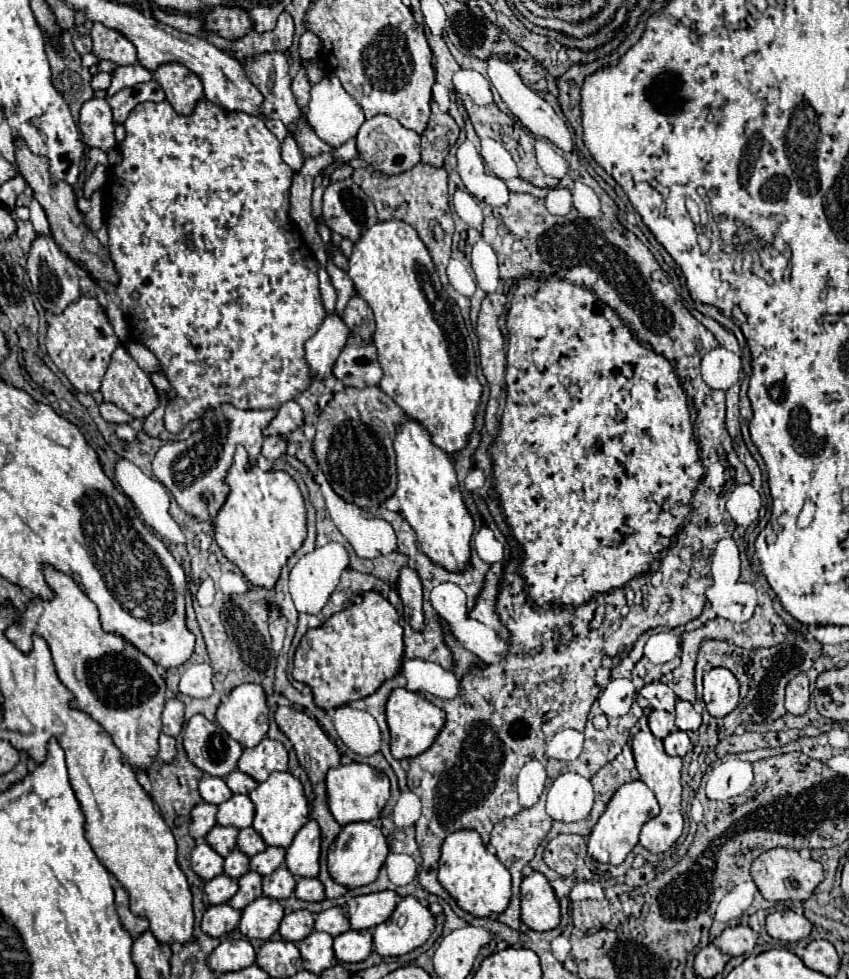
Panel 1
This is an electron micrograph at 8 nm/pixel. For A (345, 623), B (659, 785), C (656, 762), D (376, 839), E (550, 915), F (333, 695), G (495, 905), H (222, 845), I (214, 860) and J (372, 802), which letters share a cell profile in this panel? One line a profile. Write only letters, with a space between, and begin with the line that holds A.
A F
B C
D
E
G
H
I
J

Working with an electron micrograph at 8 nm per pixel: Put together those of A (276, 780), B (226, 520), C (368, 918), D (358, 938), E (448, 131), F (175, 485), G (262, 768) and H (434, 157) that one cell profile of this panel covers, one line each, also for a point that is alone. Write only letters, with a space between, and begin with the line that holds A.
A
B
C
D
E H
F
G

